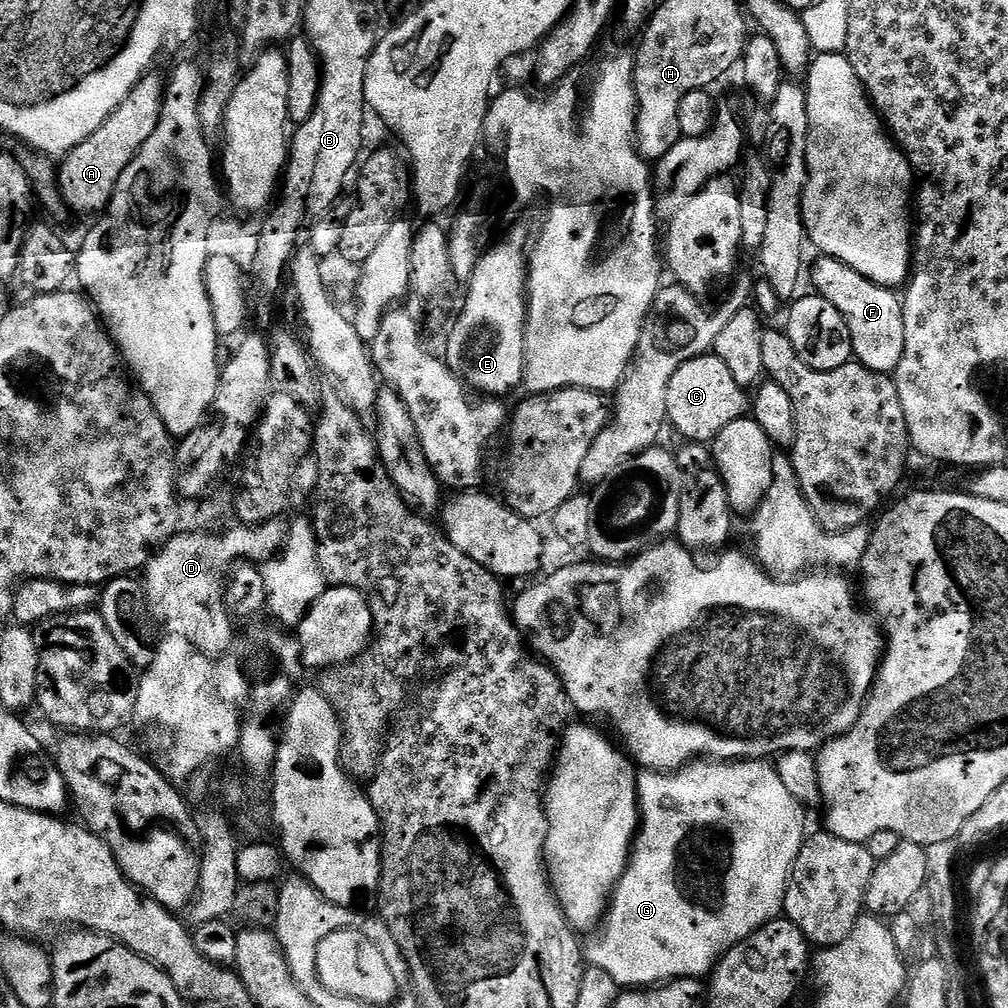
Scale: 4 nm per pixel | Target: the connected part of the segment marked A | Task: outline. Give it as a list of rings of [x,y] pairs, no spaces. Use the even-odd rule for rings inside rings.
[[[152,75],[143,76],[99,130],[63,157],[64,165],[61,163],[58,168],[58,192],[74,211],[103,213],[118,186],[118,178],[122,178],[138,150],[146,146],[146,138],[154,134],[164,109],[166,84]]]

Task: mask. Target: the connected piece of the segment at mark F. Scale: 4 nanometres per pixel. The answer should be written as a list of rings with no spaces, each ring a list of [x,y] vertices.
[[[821,255],[820,261],[810,268],[810,284],[826,302],[830,302],[846,318],[852,334],[852,355],[862,367],[887,374],[895,373],[906,346],[904,305],[901,297],[891,288],[875,284],[870,278],[858,274],[846,262],[832,256]]]

